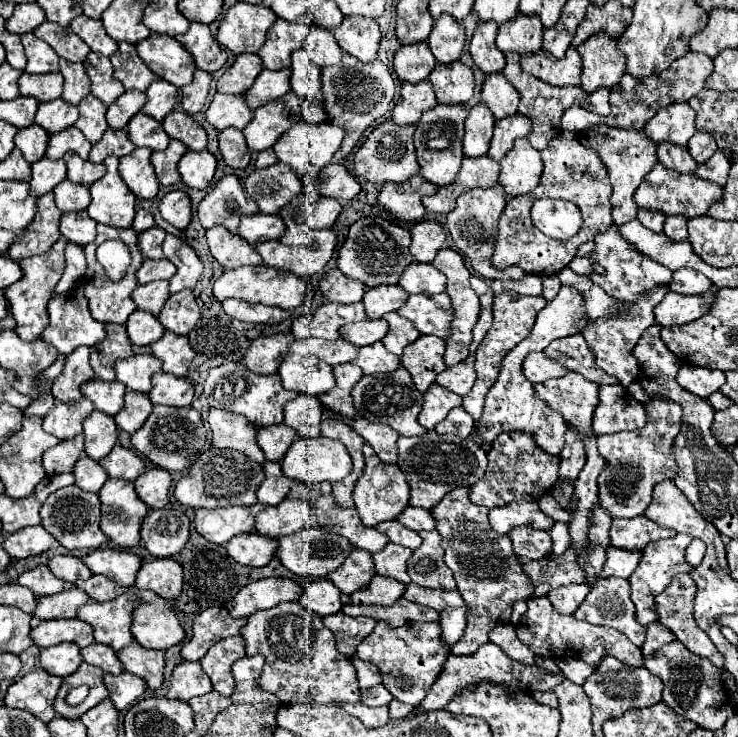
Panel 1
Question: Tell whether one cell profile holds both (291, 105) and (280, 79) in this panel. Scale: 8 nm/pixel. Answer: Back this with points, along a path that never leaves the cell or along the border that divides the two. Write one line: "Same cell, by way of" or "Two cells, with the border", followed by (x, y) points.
Two cells, with the border (252, 112), (256, 111), (259, 107), (271, 104), (292, 90)

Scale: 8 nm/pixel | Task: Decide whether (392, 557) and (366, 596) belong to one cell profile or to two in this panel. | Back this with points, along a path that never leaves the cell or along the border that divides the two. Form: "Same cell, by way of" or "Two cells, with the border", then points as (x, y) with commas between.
Two cells, with the border (376, 574), (400, 581), (401, 583), (404, 583), (406, 586)

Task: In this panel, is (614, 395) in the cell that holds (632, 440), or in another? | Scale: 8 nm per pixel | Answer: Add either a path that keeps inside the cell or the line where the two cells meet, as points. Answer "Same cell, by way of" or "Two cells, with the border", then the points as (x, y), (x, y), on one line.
Two cells, with the border (598, 438), (602, 436), (612, 435), (613, 433), (642, 429), (647, 424), (648, 421), (644, 404)

